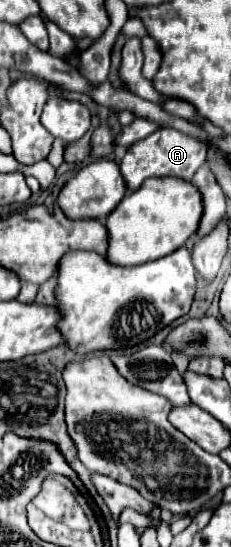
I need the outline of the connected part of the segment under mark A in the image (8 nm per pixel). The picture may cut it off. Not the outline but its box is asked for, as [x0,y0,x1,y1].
[120,128,206,190]

